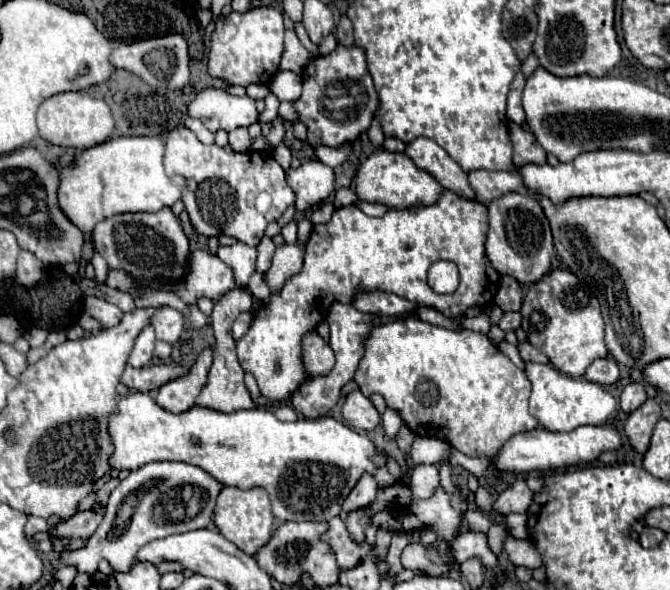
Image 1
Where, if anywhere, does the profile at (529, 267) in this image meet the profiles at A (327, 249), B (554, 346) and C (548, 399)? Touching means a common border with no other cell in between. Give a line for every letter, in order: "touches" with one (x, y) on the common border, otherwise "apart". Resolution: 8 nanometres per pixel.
A: touches (485, 242)
B: touches (540, 279)
C: apart

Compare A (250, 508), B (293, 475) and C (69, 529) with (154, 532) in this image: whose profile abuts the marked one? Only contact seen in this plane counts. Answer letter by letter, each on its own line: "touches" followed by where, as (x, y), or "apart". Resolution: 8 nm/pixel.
A: touches (215, 506)
B: touches (187, 463)
C: touches (97, 526)

